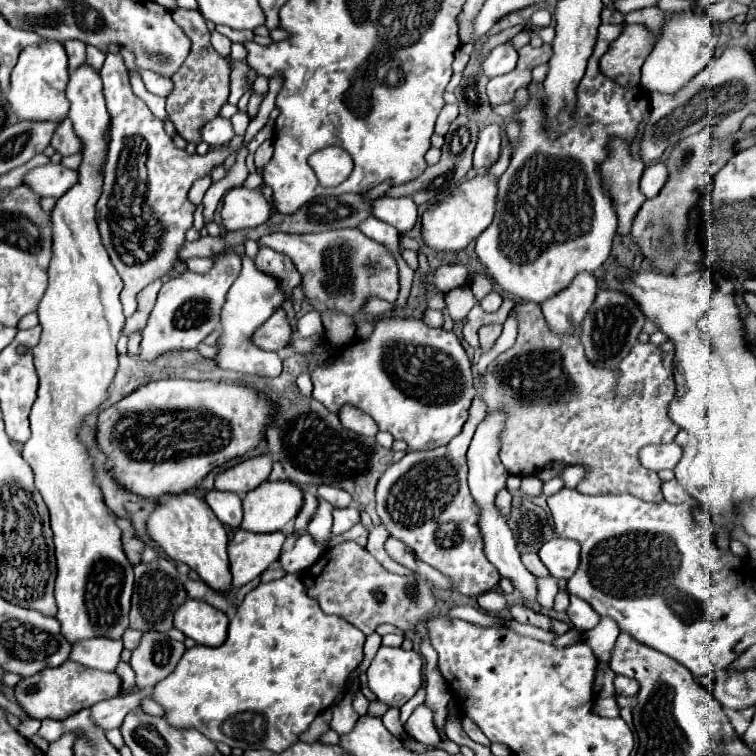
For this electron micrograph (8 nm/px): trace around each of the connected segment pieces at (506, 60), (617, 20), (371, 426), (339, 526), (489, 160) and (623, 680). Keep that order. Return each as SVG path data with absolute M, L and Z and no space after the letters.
M506 42L506 44L494 48L494 50L490 52L490 56L482 62L482 72L484 72L488 78L496 78L496 76L508 74L510 70L514 70L516 60L518 60L516 50Z
M604 8L602 10L602 24L622 24L624 22L624 14L616 12L614 8Z
M344 404L344 408L338 412L338 418L344 424L344 428L348 428L360 436L374 436L378 432L376 422L368 414L360 412L358 408L352 408L350 404Z
M352 504L348 508L336 508L334 510L334 526L332 526L332 536L346 532L348 528L352 528L354 524L360 522L360 512L358 508Z
M482 128L474 150L474 168L490 168L500 156L500 128Z
M620 674L614 678L614 686L616 686L616 694L628 696L628 698L638 694L638 688L640 688L640 684L636 680L632 680L628 676L620 676Z

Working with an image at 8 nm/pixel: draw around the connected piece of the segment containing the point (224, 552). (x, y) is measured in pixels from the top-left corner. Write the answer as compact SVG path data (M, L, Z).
M194 494L164 496L158 498L160 506L148 518L148 534L158 548L174 562L188 564L210 588L224 592L226 596L234 592L230 558L228 558L228 532L204 500Z

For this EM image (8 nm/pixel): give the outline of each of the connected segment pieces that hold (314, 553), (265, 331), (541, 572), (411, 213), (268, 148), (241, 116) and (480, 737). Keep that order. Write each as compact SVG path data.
M306 532L300 538L296 538L292 550L288 550L288 554L284 554L280 558L280 564L286 572L304 572L308 570L308 566L312 566L324 552L324 546L318 546L312 536Z
M276 308L272 318L268 318L254 334L254 344L264 348L264 350L284 350L290 344L290 336L292 336L292 328L288 324L286 312L284 308Z
M524 554L524 556L522 556L522 562L524 562L524 566L526 566L534 576L542 576L542 578L548 578L548 576L550 576L548 568L544 568L542 560L538 558L538 554Z
M380 198L374 202L374 216L394 226L400 234L414 228L418 218L418 206L410 198Z
M272 140L265 141L254 153L254 164L256 168L263 168L271 160L273 152Z
M238 110L230 120L232 120L232 124L234 124L234 132L236 132L236 134L244 134L244 132L246 132L246 126L248 126L248 122L250 122L250 120L248 120L248 114L242 112L242 110Z
M466 718L464 720L464 728L466 728L466 732L468 732L468 736L474 740L474 742L480 742L480 744L484 744L484 746L490 746L490 740L480 732L480 728L476 726L476 724L472 724L472 720L470 718Z

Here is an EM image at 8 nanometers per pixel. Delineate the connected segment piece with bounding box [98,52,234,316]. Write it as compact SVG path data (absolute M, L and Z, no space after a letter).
M108 52L100 76L112 128L104 188L98 200L98 226L104 248L124 280L124 290L120 294L124 314L132 316L138 306L136 294L150 282L168 274L178 262L178 252L186 242L184 236L186 230L192 228L196 212L196 204L188 200L188 190L196 180L210 176L216 166L224 164L234 150L230 146L212 148L206 156L190 156L186 150L176 148L164 130L164 122L132 92L122 56Z

